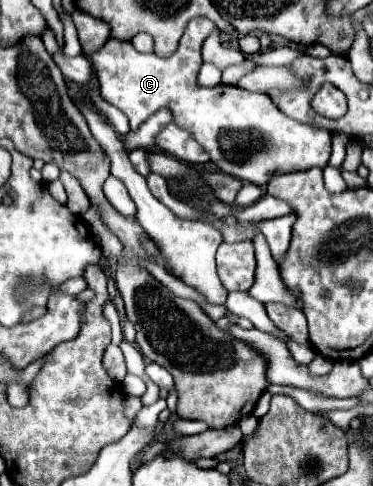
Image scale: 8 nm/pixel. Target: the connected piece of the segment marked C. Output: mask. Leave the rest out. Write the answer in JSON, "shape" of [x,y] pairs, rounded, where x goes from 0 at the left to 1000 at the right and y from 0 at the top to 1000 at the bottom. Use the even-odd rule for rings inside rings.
{"shape":[[[525,35],[504,47],[483,93],[466,113],[456,117],[424,117],[413,109],[375,109],[359,101],[349,84],[322,80],[290,80],[284,93],[257,105],[241,121],[252,134],[252,150],[268,171],[268,195],[295,216],[316,220],[349,249],[349,265],[370,265],[375,253],[386,253],[418,224],[450,220],[466,233],[466,253],[515,270],[520,286],[558,311],[563,331],[590,344],[590,352],[643,368],[670,372],[692,385],[708,385],[735,360],[761,360],[783,352],[820,352],[836,344],[874,344],[890,311],[890,274],[863,261],[842,261],[831,253],[804,253],[772,237],[761,237],[751,224],[735,220],[718,195],[708,191],[670,191],[627,175],[579,175],[563,183],[531,179],[525,154],[542,134],[542,88],[547,80],[574,68],[579,51],[552,35]]]}

